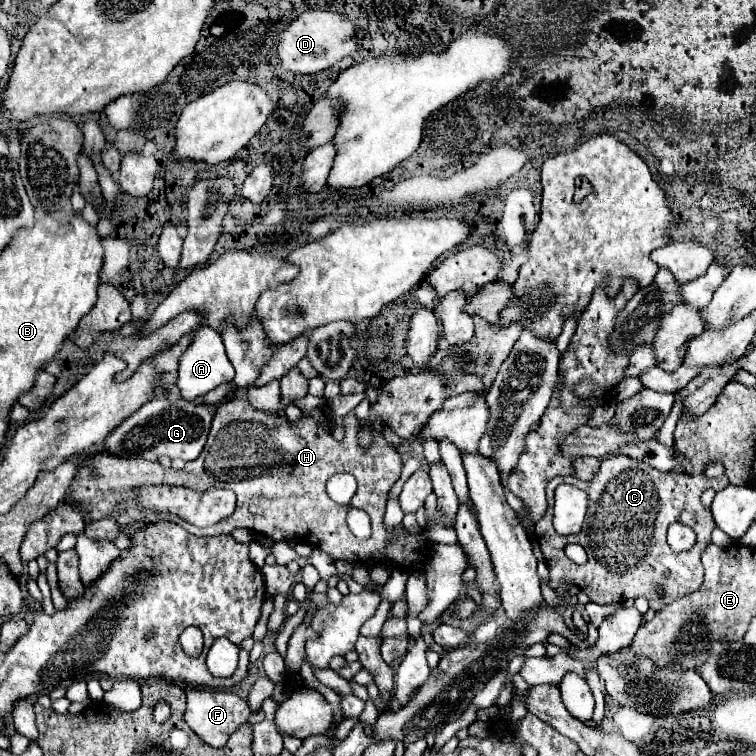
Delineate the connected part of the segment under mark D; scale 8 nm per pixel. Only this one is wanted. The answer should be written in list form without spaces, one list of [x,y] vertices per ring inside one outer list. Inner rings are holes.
[[[308,10],[300,14],[296,20],[292,20],[278,36],[276,42],[276,54],[280,64],[294,72],[294,74],[312,74],[320,72],[346,56],[350,56],[356,50],[356,32],[354,22],[344,18],[338,12],[320,12],[320,10]]]

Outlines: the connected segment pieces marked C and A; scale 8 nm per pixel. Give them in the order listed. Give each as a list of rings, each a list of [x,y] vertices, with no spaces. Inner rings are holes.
[[[628,456],[604,460],[598,474],[590,482],[582,482],[576,476],[556,476],[546,486],[548,510],[544,518],[534,524],[534,534],[550,568],[550,588],[556,588],[564,582],[574,584],[584,590],[590,602],[600,606],[644,596],[654,612],[664,608],[666,602],[670,604],[680,596],[696,592],[704,576],[700,556],[710,544],[710,534],[714,530],[712,512],[702,506],[700,496],[708,488],[722,490],[728,485],[726,475],[710,479],[708,476],[658,472],[656,468],[640,460],[632,460]],[[560,484],[572,484],[588,492],[588,516],[584,518],[584,528],[576,536],[560,536],[552,526],[554,490]],[[672,522],[680,522],[694,528],[698,542],[692,550],[680,554],[670,550],[666,542],[666,530]],[[568,542],[576,542],[586,550],[586,564],[578,566],[566,558],[564,546]],[[664,572],[668,572],[668,578],[662,576]],[[658,584],[662,584],[666,590],[664,598],[656,596]]]
[[[196,328],[194,330],[194,340],[188,346],[188,350],[184,352],[184,356],[180,358],[180,370],[178,370],[178,388],[182,392],[184,400],[196,400],[206,396],[210,390],[228,384],[234,380],[234,366],[230,364],[222,338],[218,332],[214,332],[212,328]]]

